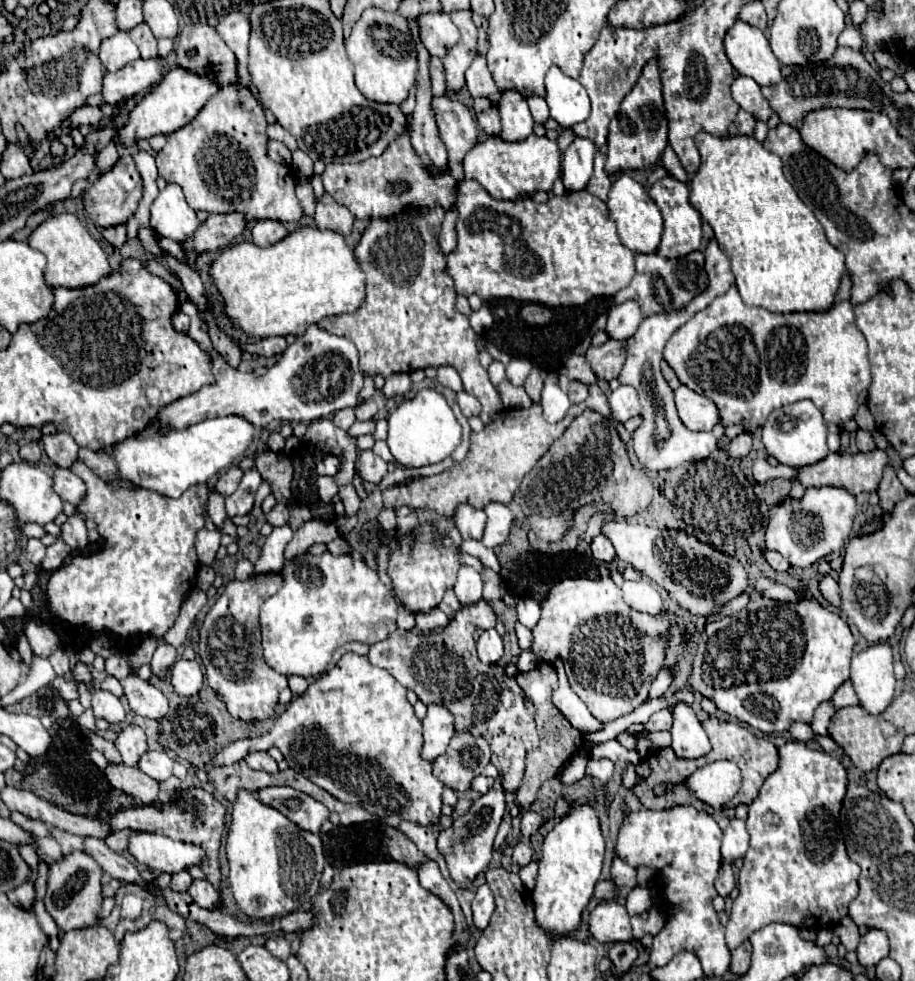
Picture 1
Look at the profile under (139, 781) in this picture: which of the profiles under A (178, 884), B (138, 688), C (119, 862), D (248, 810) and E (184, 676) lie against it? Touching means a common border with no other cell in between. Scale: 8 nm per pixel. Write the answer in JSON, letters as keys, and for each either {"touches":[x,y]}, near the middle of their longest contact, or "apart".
{"A":"apart","B":"apart","C":"apart","D":"apart","E":"apart"}

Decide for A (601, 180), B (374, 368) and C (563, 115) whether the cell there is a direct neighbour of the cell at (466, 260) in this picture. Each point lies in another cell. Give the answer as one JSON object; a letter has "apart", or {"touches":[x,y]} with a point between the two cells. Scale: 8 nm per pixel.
{"A":{"touches":[595,196]},"B":{"touches":[449,275]},"C":"apart"}

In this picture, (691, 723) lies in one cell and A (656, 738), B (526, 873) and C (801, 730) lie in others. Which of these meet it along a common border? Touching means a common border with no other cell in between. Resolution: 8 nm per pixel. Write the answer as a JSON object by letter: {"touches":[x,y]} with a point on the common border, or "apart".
{"A":{"touches":[670,738]},"B":"apart","C":"apart"}

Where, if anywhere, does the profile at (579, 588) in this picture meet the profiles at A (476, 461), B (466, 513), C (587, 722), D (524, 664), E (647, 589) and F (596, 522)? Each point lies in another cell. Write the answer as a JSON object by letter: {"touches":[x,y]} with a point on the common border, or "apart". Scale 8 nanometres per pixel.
{"A":"apart","B":"apart","C":{"touches":[574,691]},"D":{"touches":[535,655]},"E":{"touches":[633,608]},"F":"apart"}

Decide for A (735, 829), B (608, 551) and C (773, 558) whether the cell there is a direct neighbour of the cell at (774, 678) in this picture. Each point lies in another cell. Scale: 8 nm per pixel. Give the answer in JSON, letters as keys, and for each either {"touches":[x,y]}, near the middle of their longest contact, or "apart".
{"A":"apart","B":"apart","C":"apart"}

